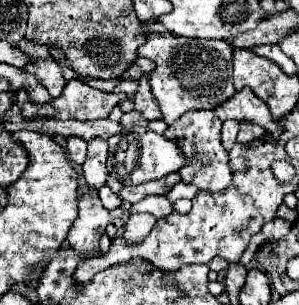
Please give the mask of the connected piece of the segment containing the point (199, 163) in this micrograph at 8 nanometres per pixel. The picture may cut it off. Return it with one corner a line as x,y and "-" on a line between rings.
191,110
183,114
177,122
167,126
163,136
171,138
187,158
187,164
179,170
183,182
195,184
199,190
207,192
221,192
227,188
227,184
231,182
229,154
221,144
221,120
215,118
211,110

